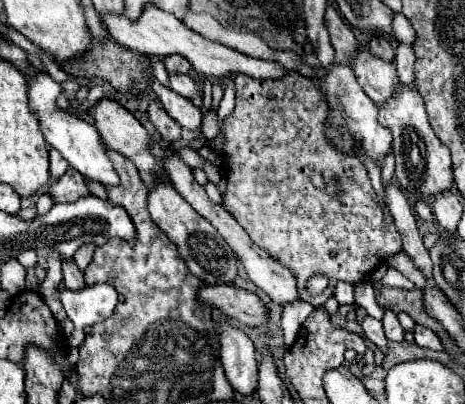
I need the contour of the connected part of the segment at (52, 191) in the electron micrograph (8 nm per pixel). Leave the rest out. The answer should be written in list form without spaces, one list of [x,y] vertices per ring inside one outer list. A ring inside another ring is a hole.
[[[69,167],[65,171],[63,177],[59,177],[47,191],[51,197],[85,197],[91,195],[85,179],[79,175],[79,171],[73,171],[73,167]]]

